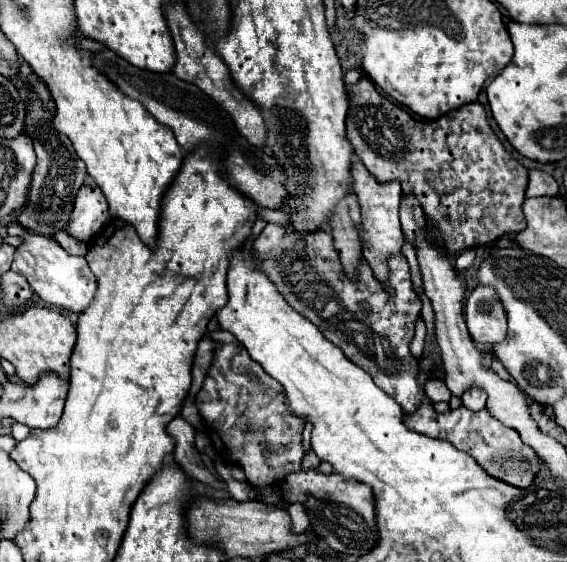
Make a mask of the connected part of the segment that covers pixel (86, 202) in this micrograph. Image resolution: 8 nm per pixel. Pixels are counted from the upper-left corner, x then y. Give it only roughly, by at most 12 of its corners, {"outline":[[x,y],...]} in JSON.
{"outline":[[101,187],[77,193],[67,233],[91,241],[109,219]]}

